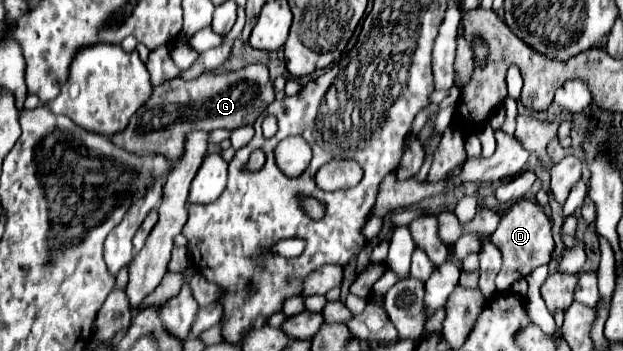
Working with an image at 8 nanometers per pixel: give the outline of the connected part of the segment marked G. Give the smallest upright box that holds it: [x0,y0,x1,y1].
[112,65,274,163]

